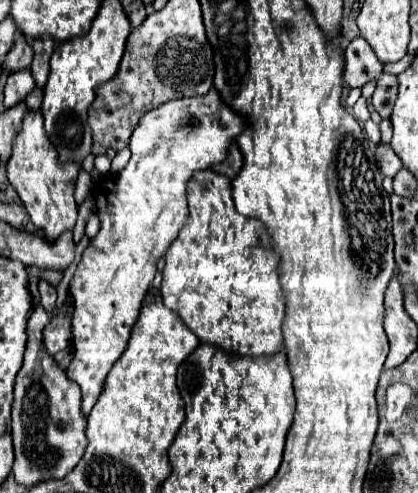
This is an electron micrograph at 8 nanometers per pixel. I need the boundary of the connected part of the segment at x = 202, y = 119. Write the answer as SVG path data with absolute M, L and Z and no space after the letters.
M215 89L205 97L167 101L139 119L129 141L131 159L127 167L115 177L113 189L95 195L101 229L83 251L83 259L69 283L73 297L73 359L67 377L81 387L85 417L103 391L107 371L127 347L131 327L155 277L157 261L167 253L187 221L187 181L195 171L223 161L229 143L243 127L243 115L231 111Z

